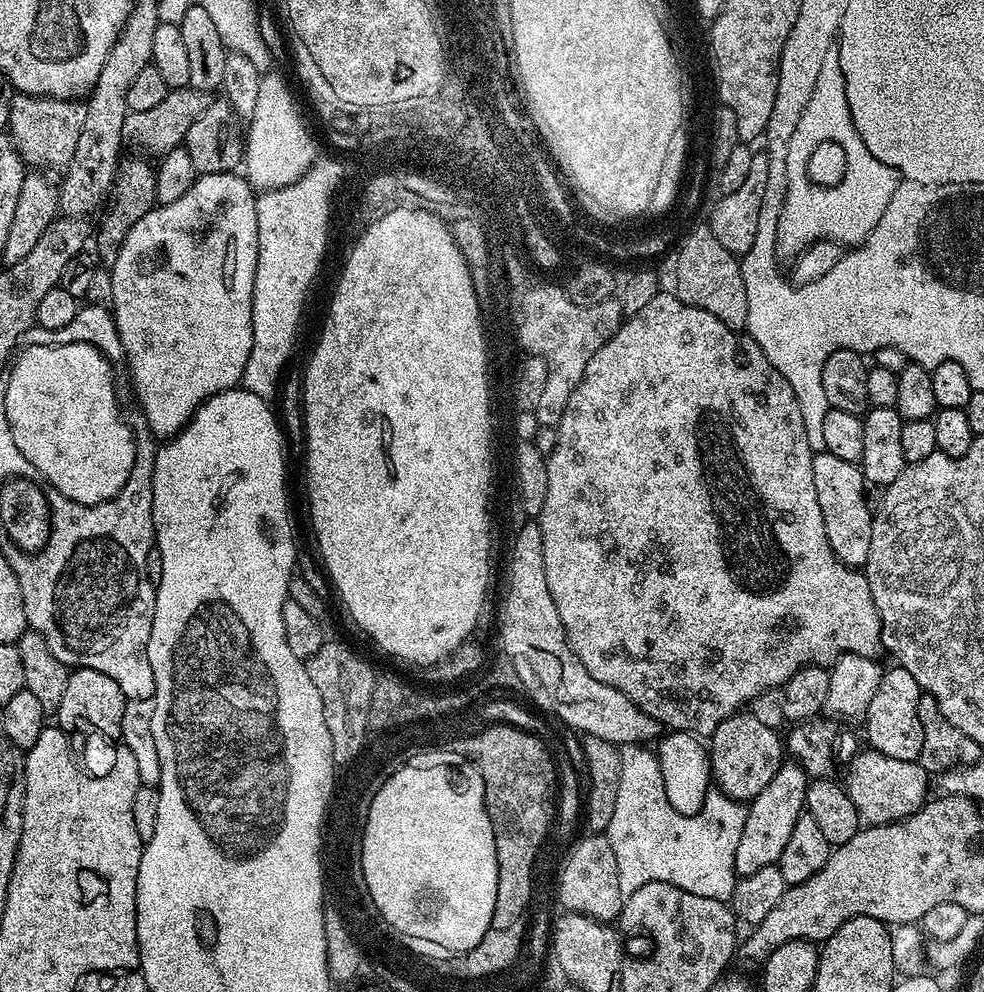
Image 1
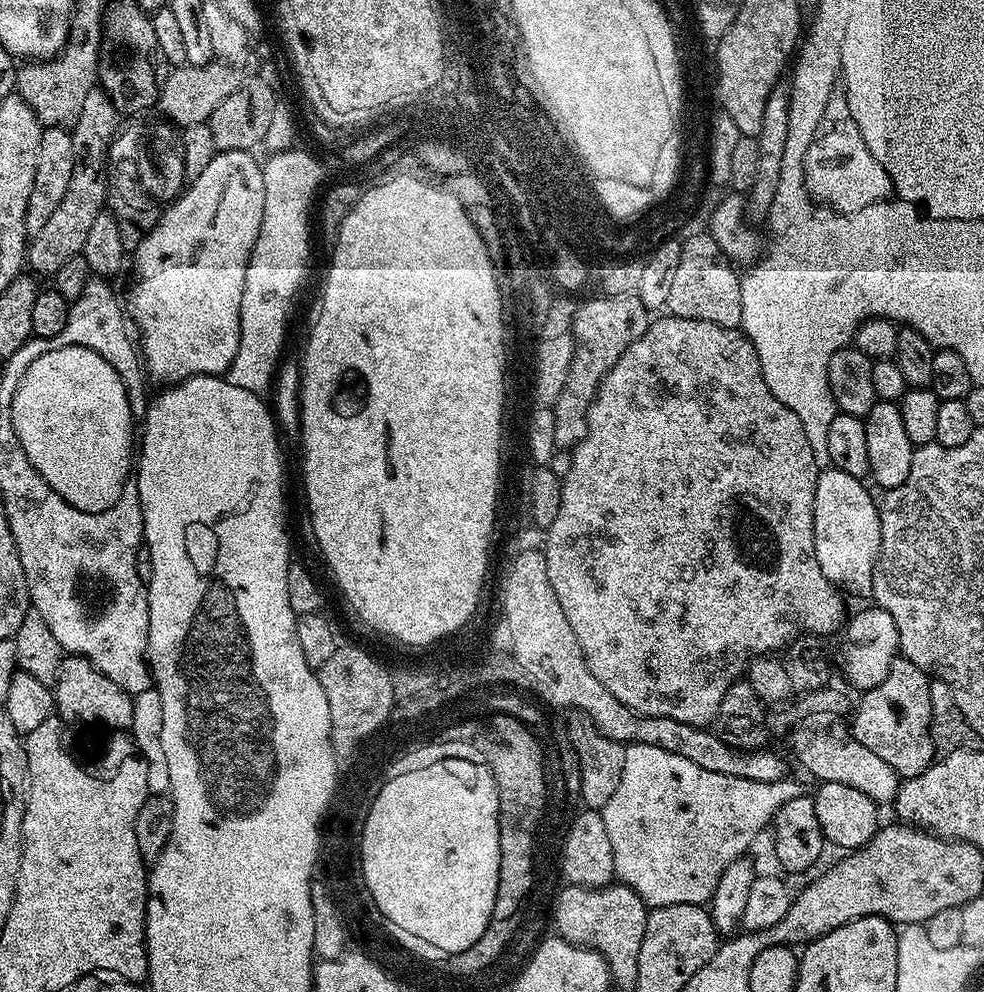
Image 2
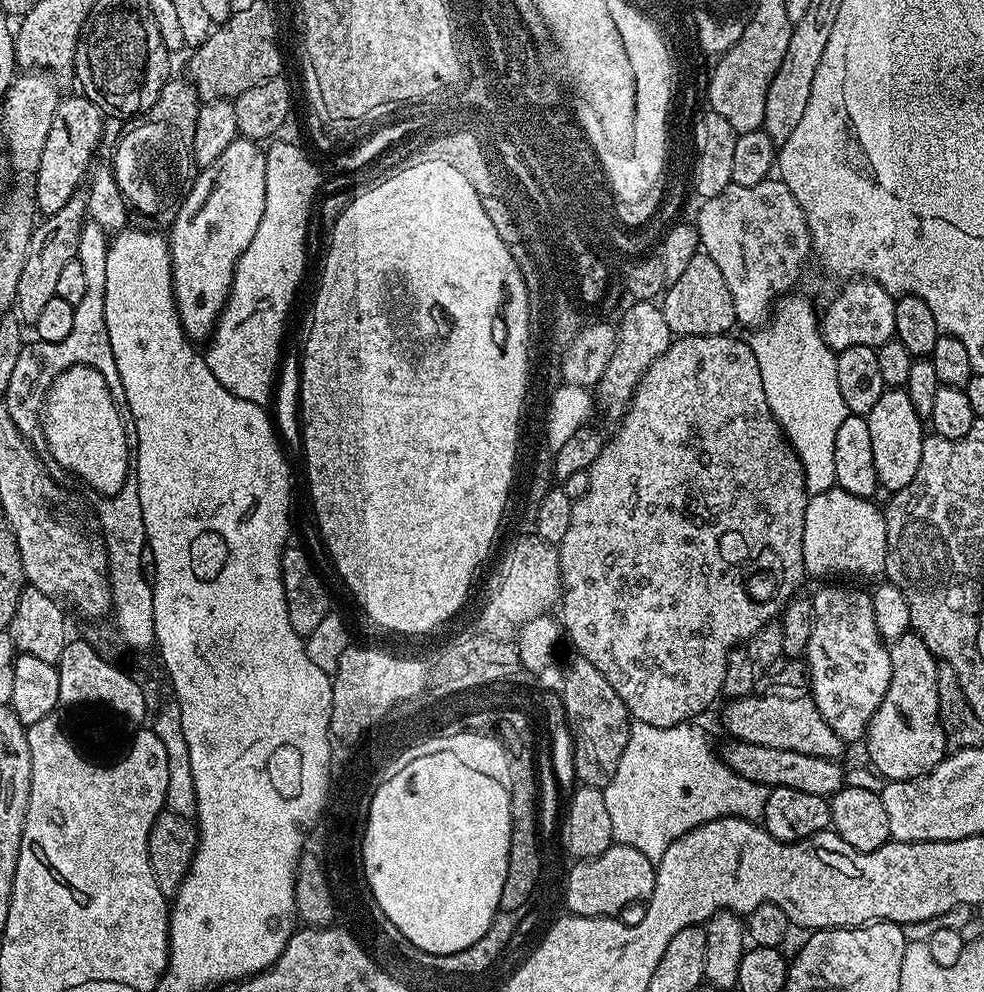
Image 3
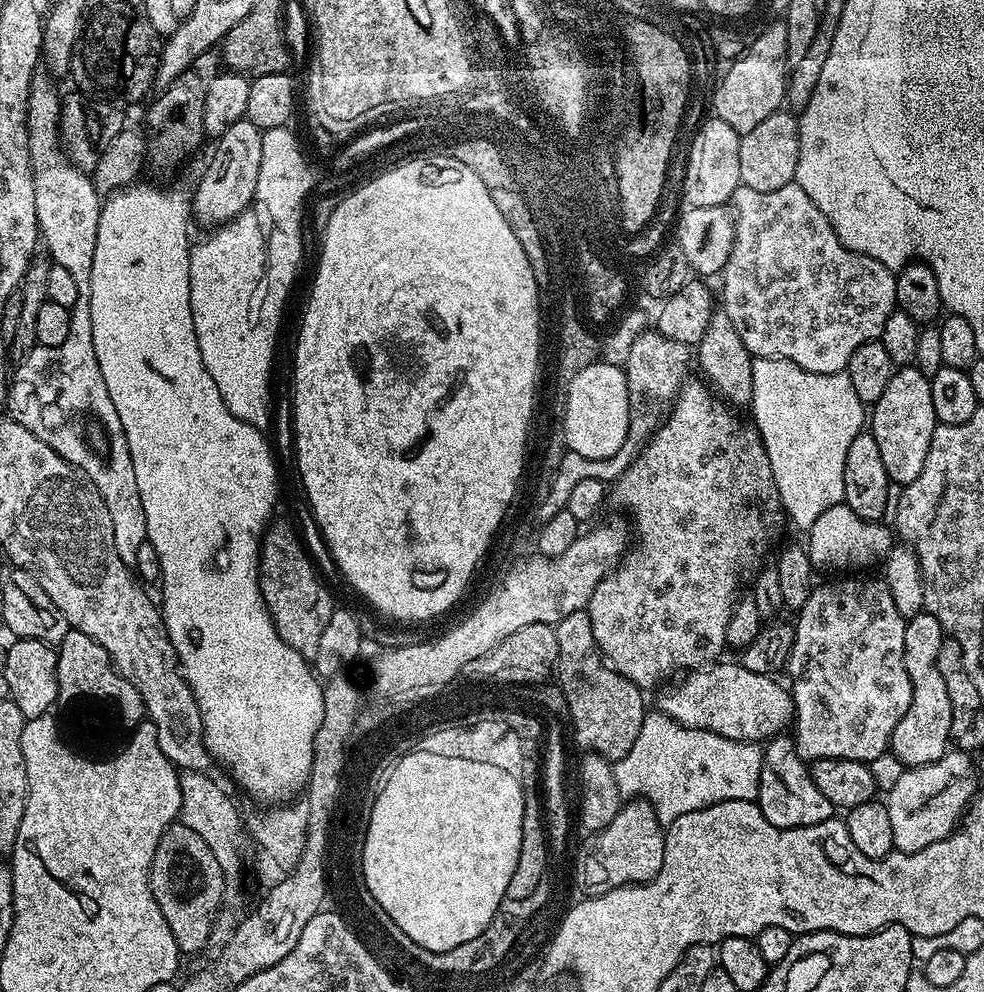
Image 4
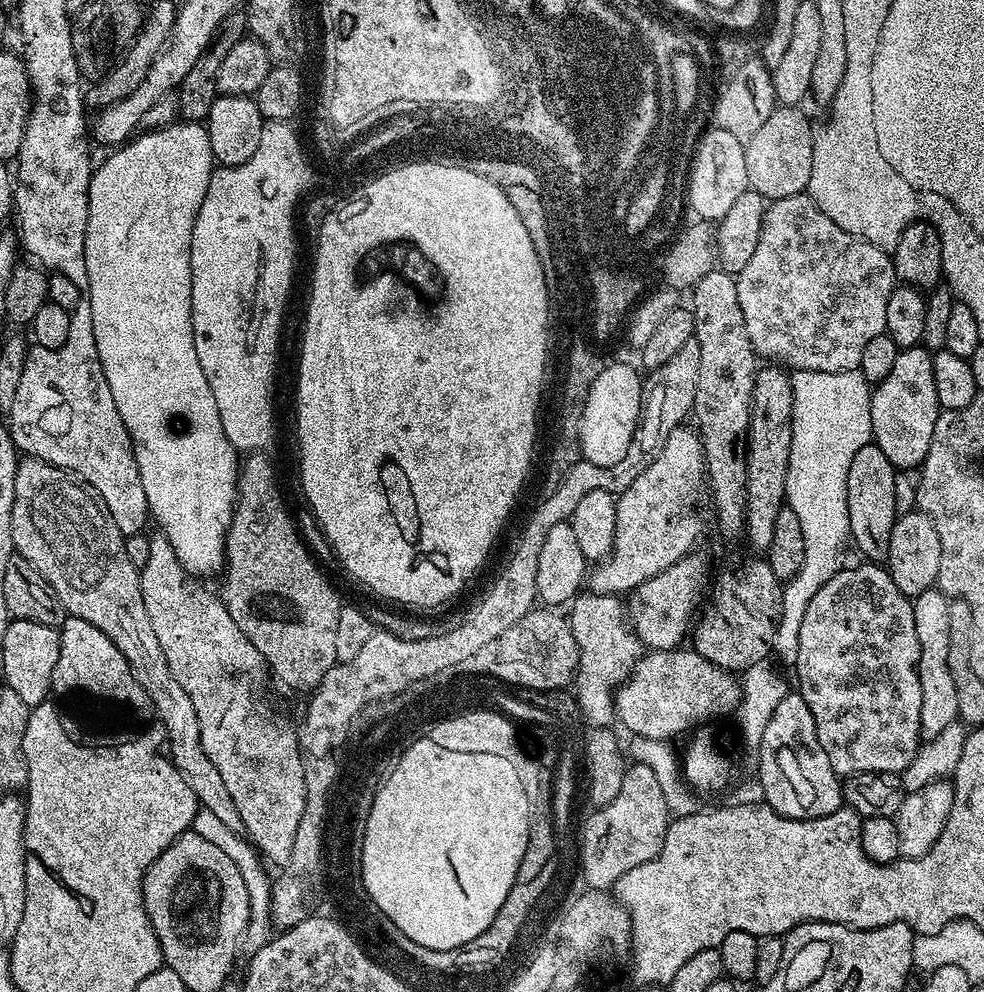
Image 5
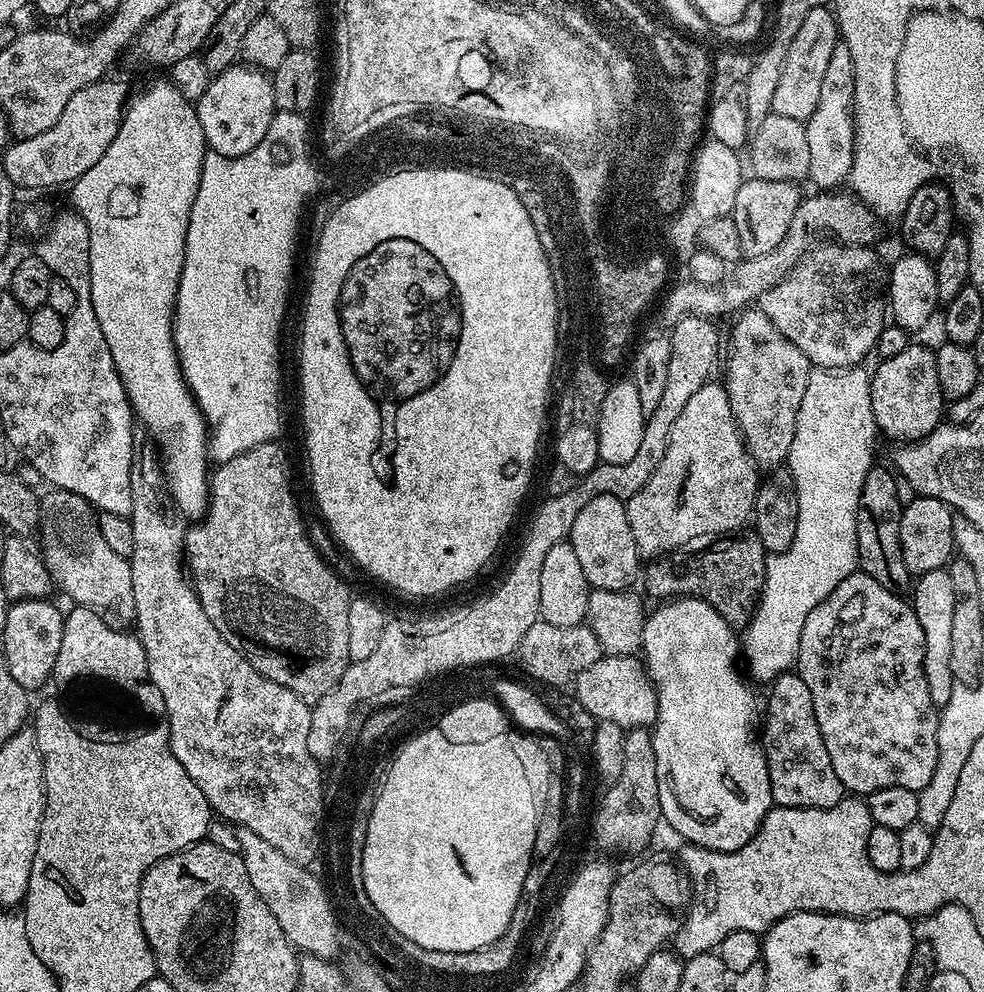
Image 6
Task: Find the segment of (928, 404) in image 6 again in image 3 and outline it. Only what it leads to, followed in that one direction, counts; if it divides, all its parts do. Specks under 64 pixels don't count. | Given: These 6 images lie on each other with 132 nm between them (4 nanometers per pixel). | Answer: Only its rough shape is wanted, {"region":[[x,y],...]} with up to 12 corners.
{"region":[[903,388],[866,419],[880,488],[910,486],[925,421]]}

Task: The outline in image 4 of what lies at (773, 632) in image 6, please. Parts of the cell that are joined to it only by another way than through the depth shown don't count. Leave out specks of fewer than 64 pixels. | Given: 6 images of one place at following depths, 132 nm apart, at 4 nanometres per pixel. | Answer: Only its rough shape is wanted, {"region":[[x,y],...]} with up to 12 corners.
{"region":[[756,358],[750,411],[781,509],[844,503],[866,406],[846,374]]}

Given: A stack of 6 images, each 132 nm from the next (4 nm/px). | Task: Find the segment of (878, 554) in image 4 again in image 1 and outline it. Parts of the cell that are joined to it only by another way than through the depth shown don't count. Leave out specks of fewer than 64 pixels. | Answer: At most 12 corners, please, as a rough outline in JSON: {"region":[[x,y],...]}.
{"region":[[813,455],[830,550],[857,570],[873,509],[859,464]]}

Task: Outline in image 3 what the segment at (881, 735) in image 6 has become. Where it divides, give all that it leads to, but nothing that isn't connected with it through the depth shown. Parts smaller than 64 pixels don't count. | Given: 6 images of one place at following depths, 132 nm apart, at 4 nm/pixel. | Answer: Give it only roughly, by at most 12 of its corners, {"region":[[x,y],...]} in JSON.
{"region":[[871,591],[811,593],[810,695],[865,739],[890,686]]}

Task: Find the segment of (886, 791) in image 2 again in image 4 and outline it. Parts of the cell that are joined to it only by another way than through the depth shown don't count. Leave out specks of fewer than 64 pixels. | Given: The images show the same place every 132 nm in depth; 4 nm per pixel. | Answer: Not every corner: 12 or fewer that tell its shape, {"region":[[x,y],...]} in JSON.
{"region":[[713,662],[665,687],[659,711],[687,728],[767,742],[792,694],[743,663]]}

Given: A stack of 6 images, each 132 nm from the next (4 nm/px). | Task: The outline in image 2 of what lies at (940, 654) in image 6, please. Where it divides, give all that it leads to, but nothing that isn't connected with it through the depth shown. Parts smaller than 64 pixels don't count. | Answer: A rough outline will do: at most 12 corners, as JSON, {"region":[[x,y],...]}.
{"region":[[897,658],[859,699],[850,731],[901,778],[932,741],[930,677]]}

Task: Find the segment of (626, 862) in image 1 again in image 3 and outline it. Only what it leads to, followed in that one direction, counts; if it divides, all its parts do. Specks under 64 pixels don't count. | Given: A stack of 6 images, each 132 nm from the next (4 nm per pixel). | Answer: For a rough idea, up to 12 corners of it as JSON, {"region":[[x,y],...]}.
{"region":[[630,723],[602,790],[612,838],[653,862],[769,789],[691,723]]}

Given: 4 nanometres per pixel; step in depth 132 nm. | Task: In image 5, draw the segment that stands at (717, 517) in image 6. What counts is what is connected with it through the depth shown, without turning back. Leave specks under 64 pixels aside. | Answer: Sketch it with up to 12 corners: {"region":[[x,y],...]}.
{"region":[[675,428],[619,493],[612,551],[587,573],[630,594],[704,532],[699,431]]}

